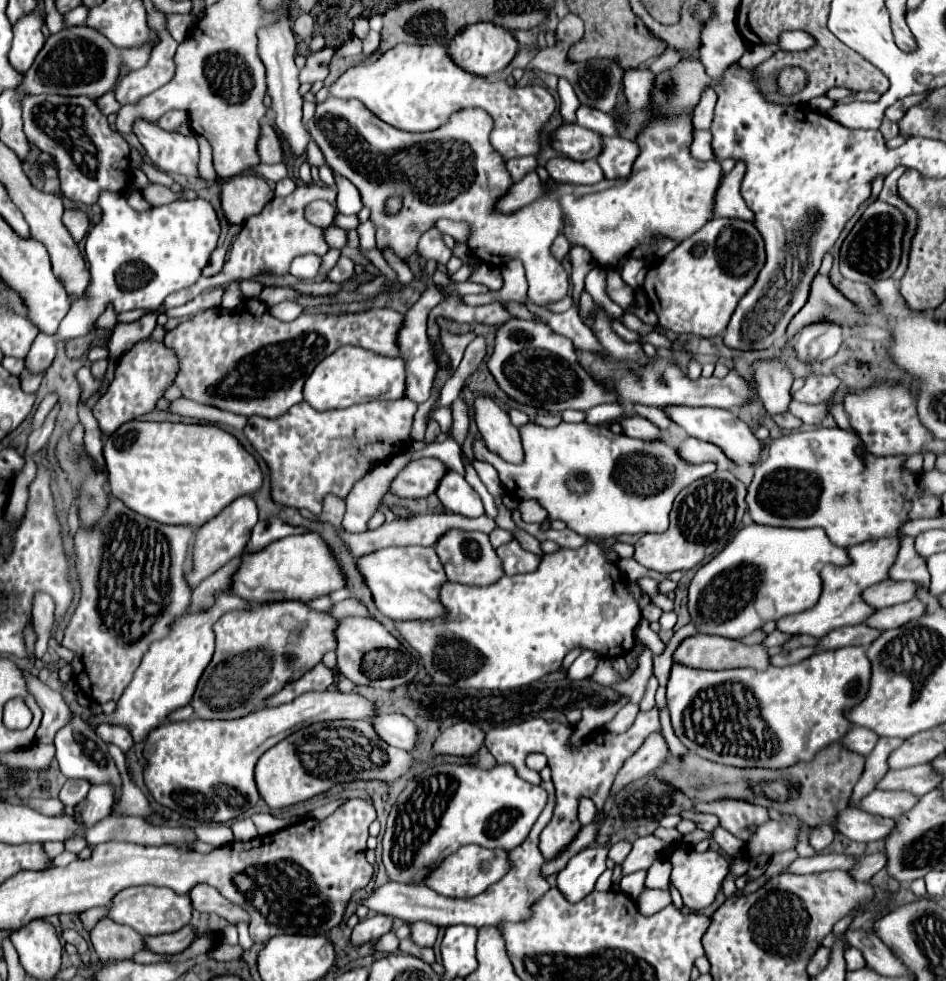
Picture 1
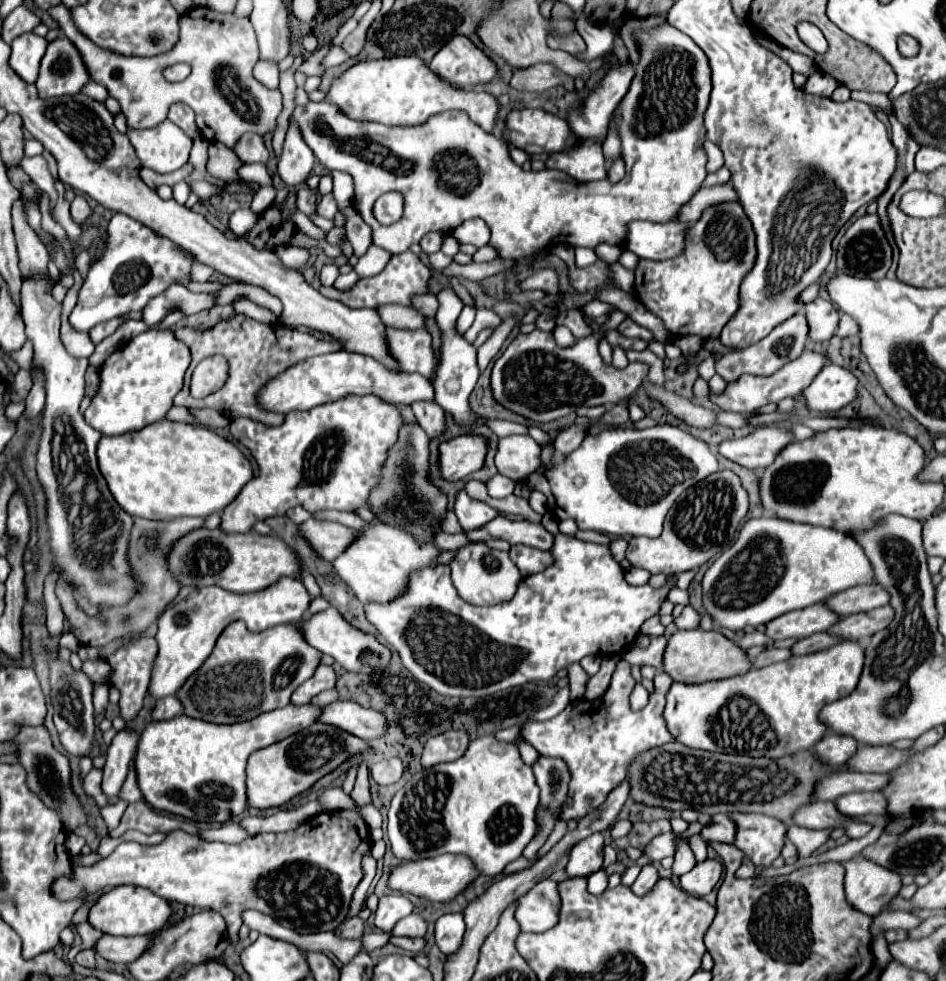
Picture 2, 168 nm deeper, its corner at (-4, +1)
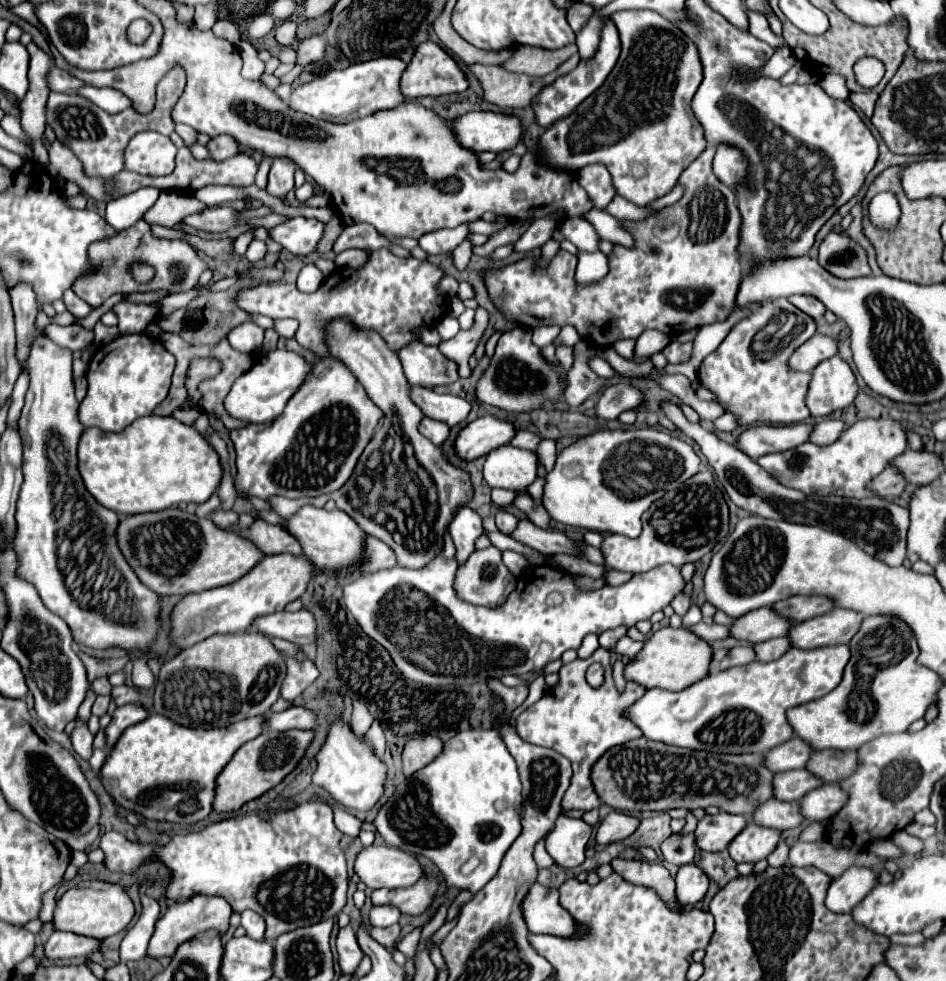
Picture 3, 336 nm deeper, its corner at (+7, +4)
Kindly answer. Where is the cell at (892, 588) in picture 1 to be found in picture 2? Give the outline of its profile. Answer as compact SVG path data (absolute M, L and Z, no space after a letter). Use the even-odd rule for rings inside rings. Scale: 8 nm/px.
M880 584L848 588L826 600L826 606L838 616L868 612L868 610L874 610L884 604L888 604L888 592Z

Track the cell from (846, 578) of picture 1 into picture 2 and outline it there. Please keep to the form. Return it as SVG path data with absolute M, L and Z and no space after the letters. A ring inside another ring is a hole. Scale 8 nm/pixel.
M814 604L802 610L786 612L766 624L766 636L770 640L786 640L786 638L806 638L814 632L826 632L840 616L830 616L822 604Z

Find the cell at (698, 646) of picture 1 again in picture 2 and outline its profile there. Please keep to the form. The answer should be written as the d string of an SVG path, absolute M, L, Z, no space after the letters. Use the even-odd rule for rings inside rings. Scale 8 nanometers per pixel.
M678 630L668 638L662 660L662 670L680 684L704 684L710 680L724 680L750 670L750 660L742 648L722 636L718 630Z

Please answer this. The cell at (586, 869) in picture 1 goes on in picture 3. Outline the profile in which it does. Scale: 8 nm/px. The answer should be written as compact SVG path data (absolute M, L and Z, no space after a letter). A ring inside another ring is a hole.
M559 815L555 829L547 837L547 851L555 865L575 869L585 861L585 847L591 837L591 827L581 819Z

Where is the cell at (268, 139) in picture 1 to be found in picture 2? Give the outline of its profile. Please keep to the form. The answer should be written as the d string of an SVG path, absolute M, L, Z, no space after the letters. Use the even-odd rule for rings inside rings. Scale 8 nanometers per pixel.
M242 134L240 140L232 148L242 164L254 164L254 162L266 162L268 150L262 142L262 136L258 134Z

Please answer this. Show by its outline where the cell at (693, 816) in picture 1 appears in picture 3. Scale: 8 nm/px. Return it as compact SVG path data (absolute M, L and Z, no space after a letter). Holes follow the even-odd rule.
M719 811L717 815L703 817L695 829L695 843L703 851L723 851L743 827L747 819L743 815L733 815Z

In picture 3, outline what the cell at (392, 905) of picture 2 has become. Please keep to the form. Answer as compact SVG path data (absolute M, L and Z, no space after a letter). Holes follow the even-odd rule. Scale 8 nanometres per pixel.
M423 877L413 887L405 887L405 889L385 889L385 887L375 889L371 893L371 901L373 901L373 905L395 905L401 913L421 915L433 903L435 889L437 889L437 881Z

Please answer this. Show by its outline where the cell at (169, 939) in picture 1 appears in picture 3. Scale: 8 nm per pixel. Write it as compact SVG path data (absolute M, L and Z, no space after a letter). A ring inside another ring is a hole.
M55 931L45 943L47 959L71 959L85 957L93 951L103 951L103 941L93 937L83 937L67 931Z

